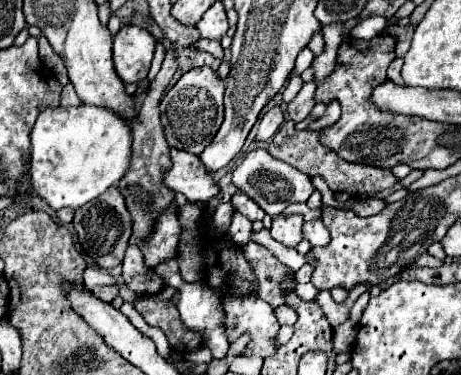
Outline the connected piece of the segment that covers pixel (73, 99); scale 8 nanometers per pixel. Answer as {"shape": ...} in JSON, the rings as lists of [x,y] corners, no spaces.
{"shape":[[[68,84],[64,90],[62,90],[62,100],[60,100],[60,106],[62,108],[70,108],[70,106],[80,106],[80,98],[76,96],[72,84]]]}

